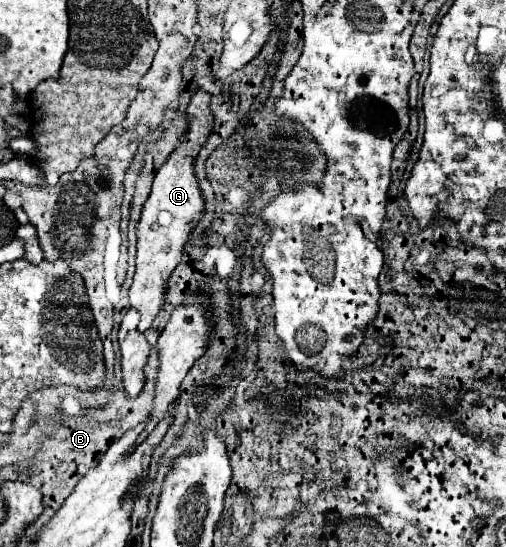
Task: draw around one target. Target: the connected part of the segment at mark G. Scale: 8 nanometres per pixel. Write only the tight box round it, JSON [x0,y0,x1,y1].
[129,91,213,333]

